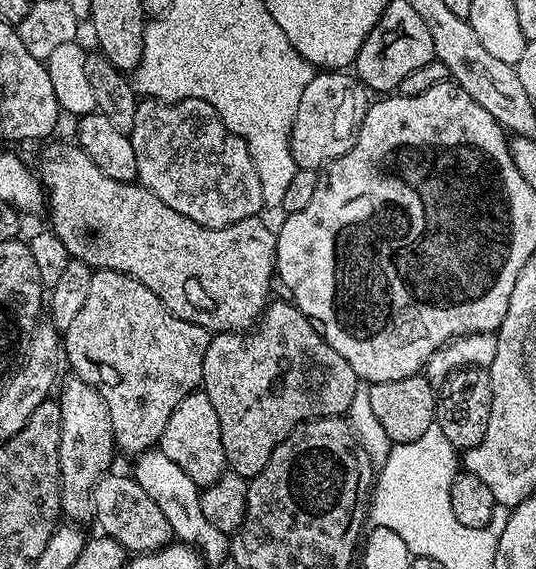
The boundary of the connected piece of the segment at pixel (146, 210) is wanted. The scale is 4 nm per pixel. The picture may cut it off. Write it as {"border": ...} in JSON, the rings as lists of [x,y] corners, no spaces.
{"border":[[[44,144],[42,146],[42,148],[44,147],[43,154],[39,157],[39,165],[37,164],[37,176],[45,194],[46,212],[51,212],[50,232],[55,233],[57,239],[61,239],[61,243],[65,243],[65,251],[69,251],[71,258],[77,261],[83,261],[95,271],[112,269],[118,273],[127,273],[133,279],[145,283],[145,287],[149,287],[149,291],[153,291],[153,295],[157,295],[157,299],[161,299],[161,303],[165,303],[165,307],[169,307],[169,311],[173,315],[177,315],[181,319],[185,319],[194,325],[205,327],[212,334],[241,333],[250,330],[252,326],[258,322],[259,318],[263,315],[263,310],[266,309],[269,304],[269,298],[272,296],[272,294],[270,295],[271,277],[273,281],[273,274],[276,272],[276,234],[273,232],[273,229],[270,229],[270,227],[263,222],[263,219],[259,217],[246,217],[237,223],[226,225],[220,229],[205,227],[201,223],[193,223],[193,219],[185,219],[185,215],[181,215],[181,211],[173,211],[173,207],[161,203],[161,199],[157,199],[157,195],[153,195],[153,191],[149,191],[144,185],[130,181],[109,179],[109,175],[105,175],[105,171],[97,171],[97,163],[93,163],[93,159],[89,159],[89,155],[85,155],[85,151],[81,151],[78,144],[70,144],[71,145]]]}

